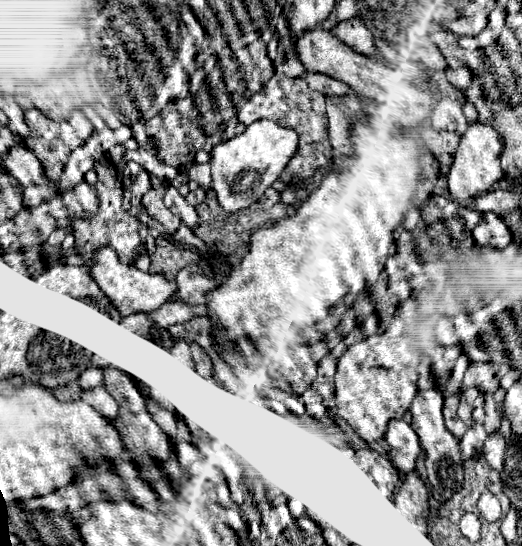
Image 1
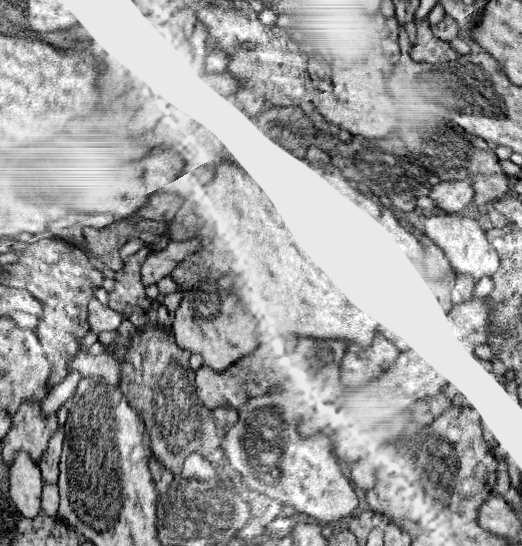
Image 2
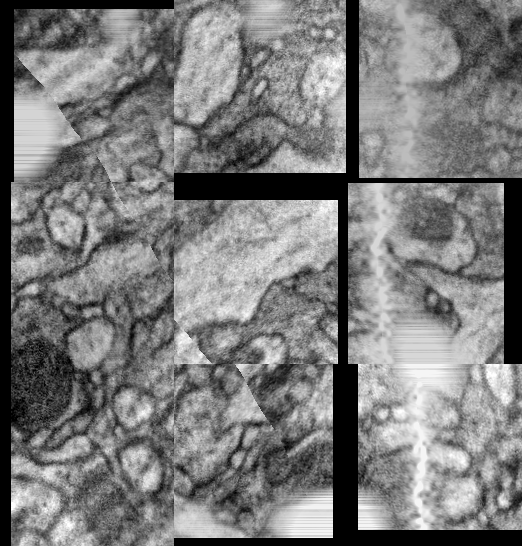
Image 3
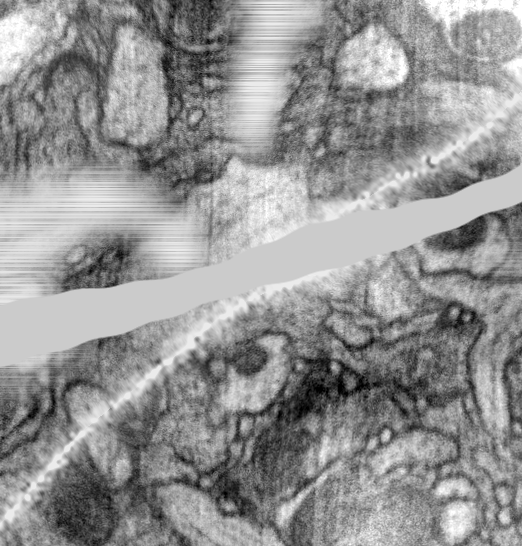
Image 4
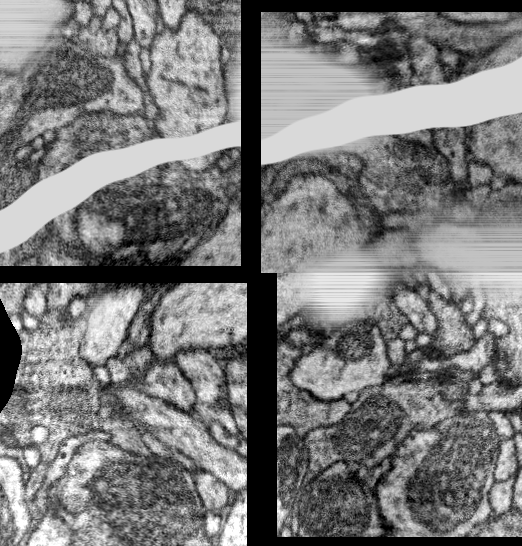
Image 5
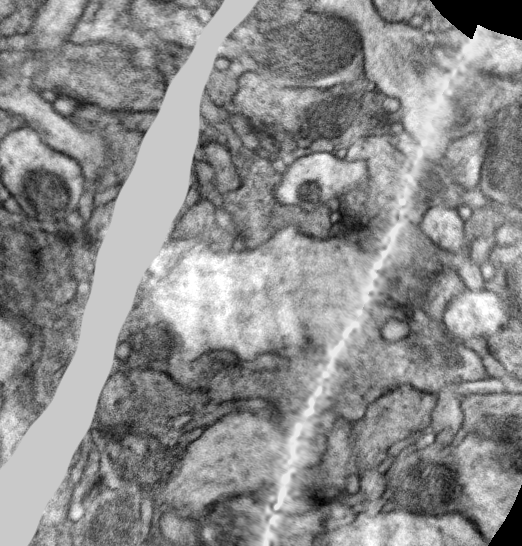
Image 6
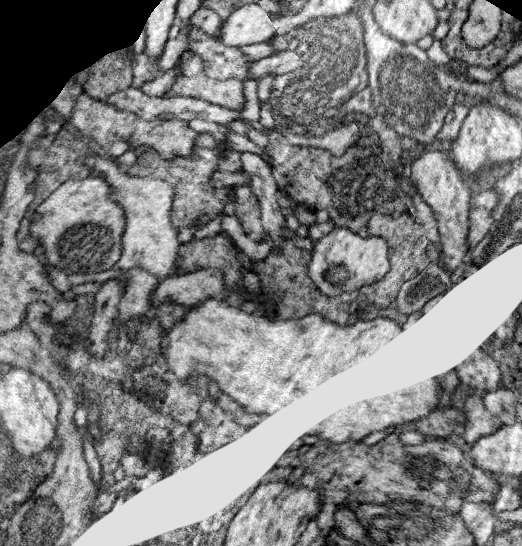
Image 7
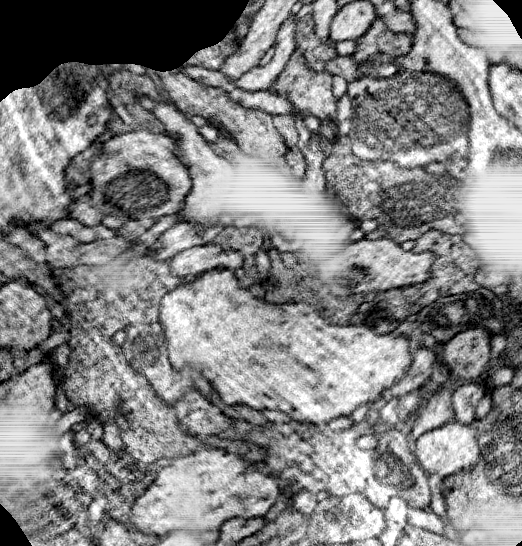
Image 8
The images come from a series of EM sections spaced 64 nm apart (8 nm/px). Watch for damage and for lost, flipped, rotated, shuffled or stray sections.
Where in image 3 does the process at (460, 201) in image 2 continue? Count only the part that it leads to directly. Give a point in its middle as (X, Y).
(66, 227)

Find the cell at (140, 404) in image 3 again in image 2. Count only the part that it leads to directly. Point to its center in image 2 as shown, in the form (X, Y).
(361, 366)

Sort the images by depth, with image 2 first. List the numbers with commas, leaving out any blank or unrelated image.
2, 5, 1, 7, 8, 6, 4, 3

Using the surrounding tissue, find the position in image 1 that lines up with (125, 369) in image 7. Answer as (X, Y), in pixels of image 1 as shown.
(182, 436)

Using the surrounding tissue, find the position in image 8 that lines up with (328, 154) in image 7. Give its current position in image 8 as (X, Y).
(394, 172)

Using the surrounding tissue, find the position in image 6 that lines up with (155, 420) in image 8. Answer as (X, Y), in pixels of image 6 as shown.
(178, 404)

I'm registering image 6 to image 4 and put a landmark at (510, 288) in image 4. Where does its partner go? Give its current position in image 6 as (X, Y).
(1, 101)

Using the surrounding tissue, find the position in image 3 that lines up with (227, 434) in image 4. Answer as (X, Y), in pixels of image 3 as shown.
(229, 446)

